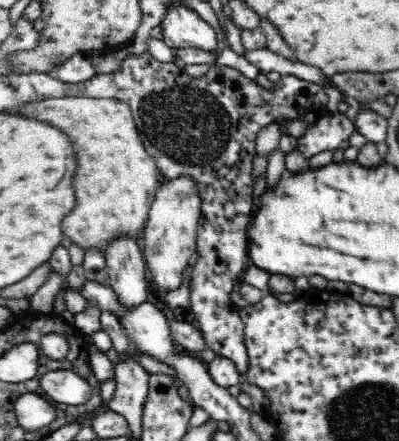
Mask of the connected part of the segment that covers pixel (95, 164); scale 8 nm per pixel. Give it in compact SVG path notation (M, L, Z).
M65 97L29 103L21 112L61 128L75 146L79 164L73 180L77 208L61 222L64 236L84 253L96 250L102 256L111 241L121 237L138 240L163 178L142 143L130 106L117 99Z

